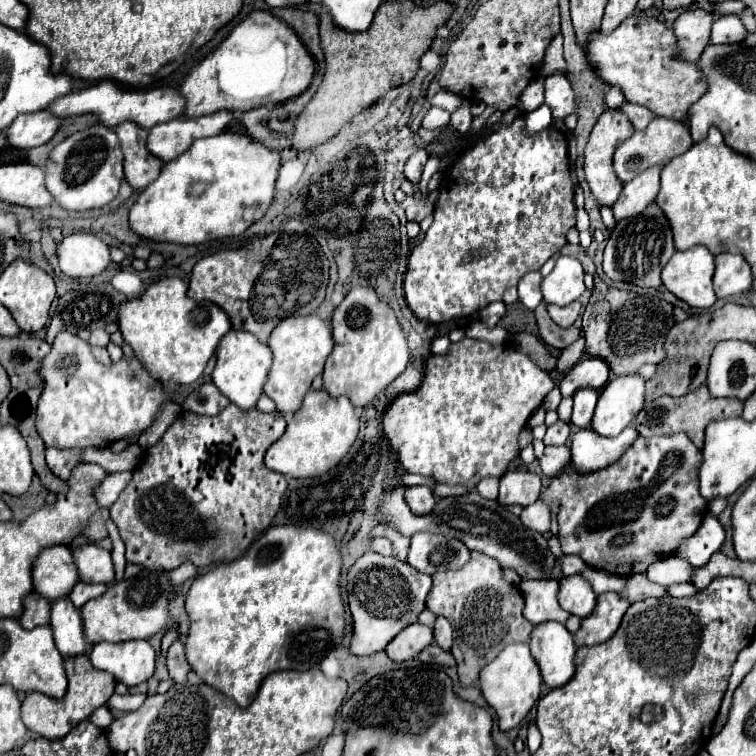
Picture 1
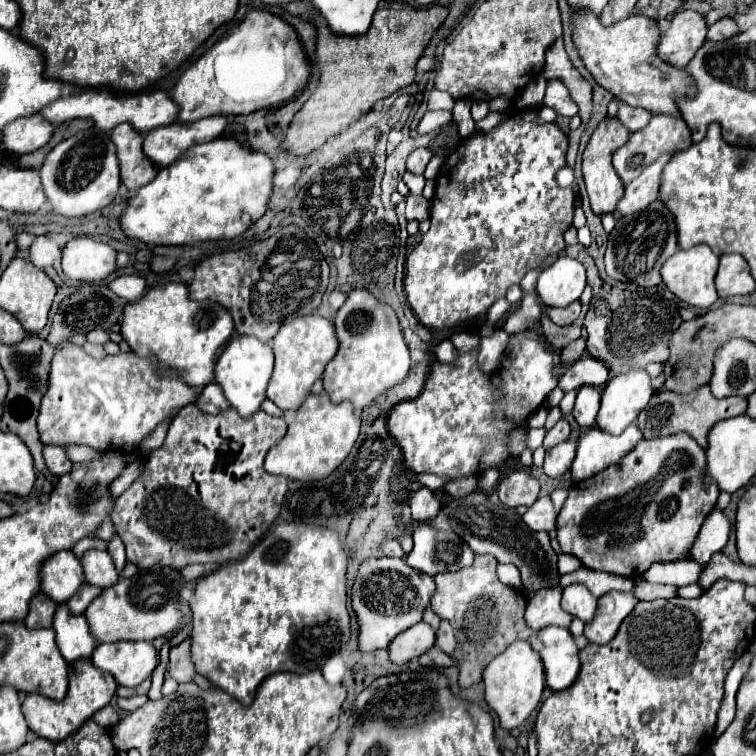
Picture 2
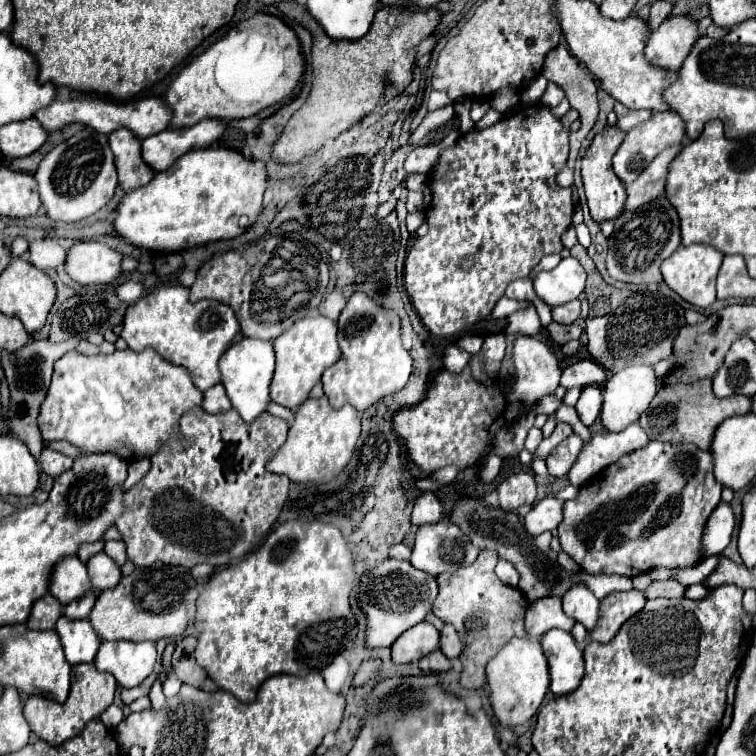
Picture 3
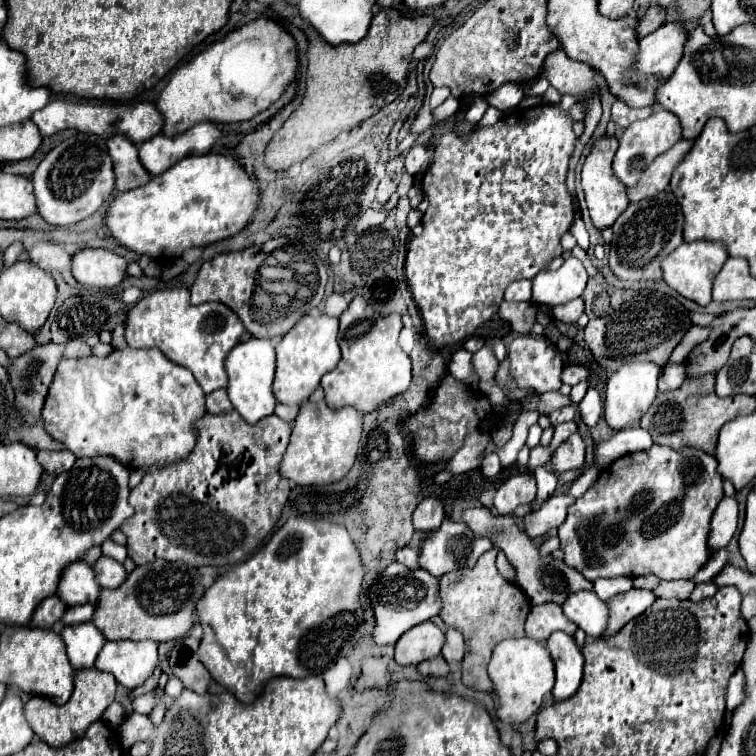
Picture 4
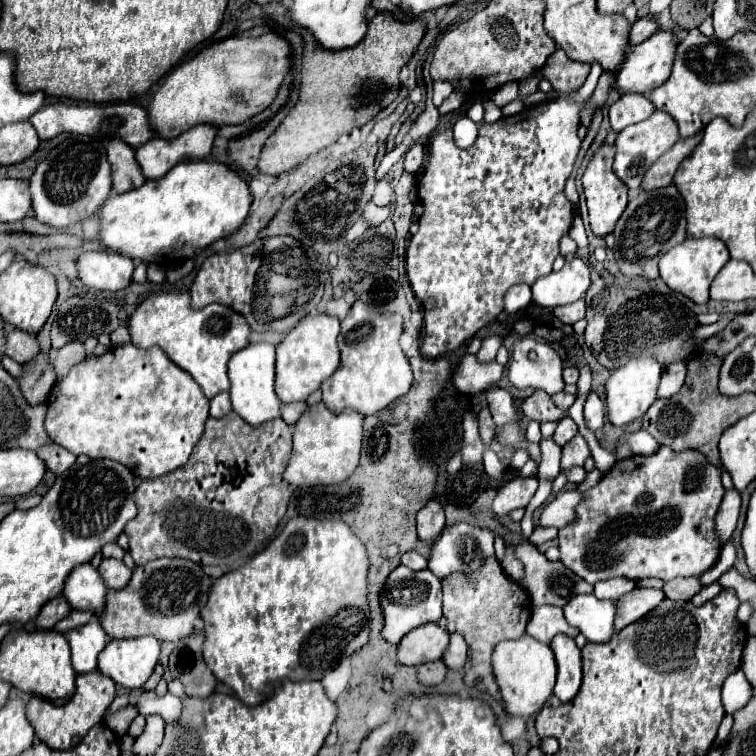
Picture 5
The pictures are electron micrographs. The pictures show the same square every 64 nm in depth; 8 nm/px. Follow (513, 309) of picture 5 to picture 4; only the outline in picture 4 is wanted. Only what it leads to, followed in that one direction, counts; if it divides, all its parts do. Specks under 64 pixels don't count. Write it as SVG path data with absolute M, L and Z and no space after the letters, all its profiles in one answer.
M520 280L520 282L514 282L506 288L506 294L504 294L504 300L506 302L530 302L530 288L532 288L532 282L530 280Z

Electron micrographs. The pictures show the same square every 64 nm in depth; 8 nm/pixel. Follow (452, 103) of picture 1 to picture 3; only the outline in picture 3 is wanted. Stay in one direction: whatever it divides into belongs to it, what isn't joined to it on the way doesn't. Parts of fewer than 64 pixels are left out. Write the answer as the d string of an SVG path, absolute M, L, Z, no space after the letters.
M432 90L430 92L430 102L428 102L428 110L436 110L436 108L442 108L450 104L450 98L446 92L440 92L440 90Z

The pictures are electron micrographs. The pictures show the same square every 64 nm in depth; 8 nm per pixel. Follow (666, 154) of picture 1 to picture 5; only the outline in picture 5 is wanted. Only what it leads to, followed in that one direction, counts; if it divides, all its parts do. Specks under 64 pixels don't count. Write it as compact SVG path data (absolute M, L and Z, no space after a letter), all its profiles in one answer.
M654 112L652 118L640 122L640 124L632 124L628 128L624 128L618 138L616 138L616 156L614 156L614 174L630 188L636 190L642 184L642 178L646 174L646 170L650 168L650 164L654 164L654 160L658 160L658 156L662 156L668 148L672 148L672 144L678 140L678 126L672 120L672 116L668 116L666 112Z

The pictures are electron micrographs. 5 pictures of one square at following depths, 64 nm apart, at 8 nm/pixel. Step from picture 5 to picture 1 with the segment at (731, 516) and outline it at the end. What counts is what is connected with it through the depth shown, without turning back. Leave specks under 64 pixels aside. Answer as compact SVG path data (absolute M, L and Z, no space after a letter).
M708 514L702 520L702 526L698 528L696 536L692 536L692 540L684 540L684 544L680 544L680 558L688 560L696 568L704 566L710 560L710 556L720 550L724 540L726 540L726 530L720 524L718 516Z

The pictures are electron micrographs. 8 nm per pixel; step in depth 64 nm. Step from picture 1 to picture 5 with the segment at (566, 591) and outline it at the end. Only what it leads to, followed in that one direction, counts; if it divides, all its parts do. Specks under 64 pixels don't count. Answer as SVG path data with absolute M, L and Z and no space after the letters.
M594 594L574 596L564 606L566 622L580 630L588 642L606 644L616 634L614 620L618 612L616 600L598 600Z

